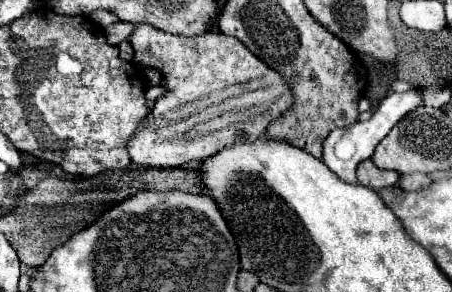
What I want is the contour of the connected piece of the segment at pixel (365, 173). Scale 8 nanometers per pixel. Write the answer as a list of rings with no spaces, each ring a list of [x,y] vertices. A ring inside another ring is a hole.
[[[363,160],[357,166],[357,180],[361,186],[367,186],[371,190],[381,190],[381,188],[395,186],[399,180],[399,174],[393,170],[381,170],[371,160]]]

